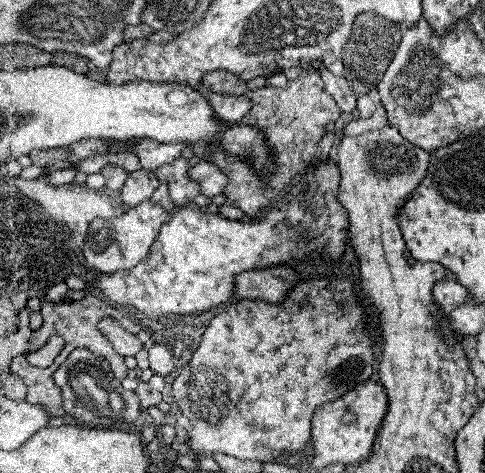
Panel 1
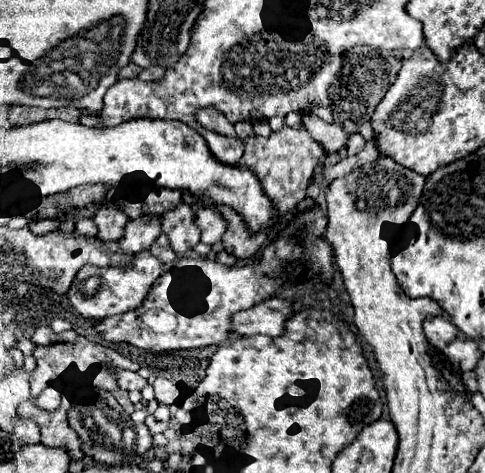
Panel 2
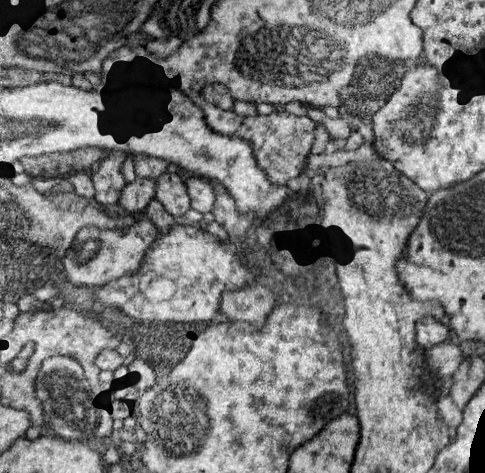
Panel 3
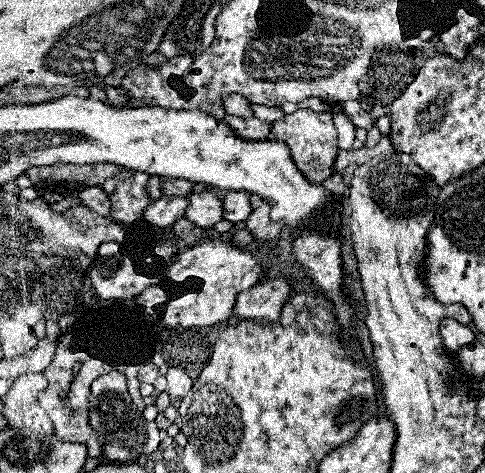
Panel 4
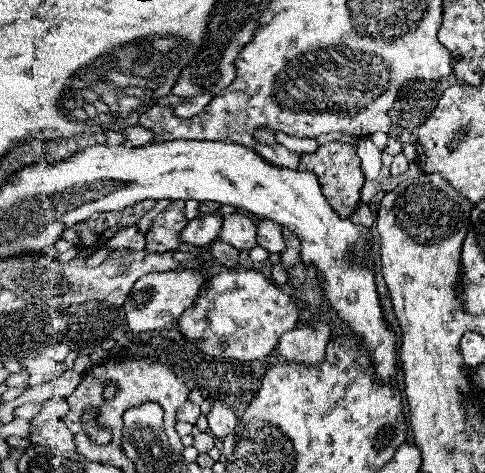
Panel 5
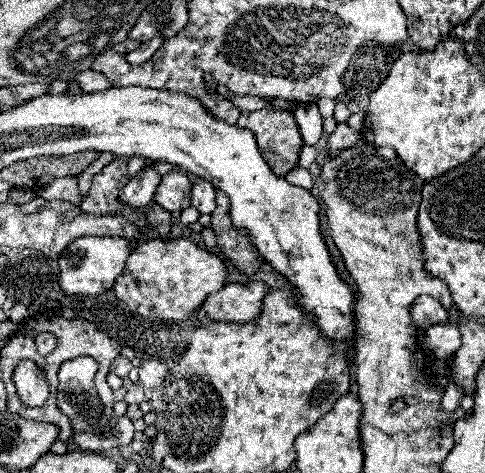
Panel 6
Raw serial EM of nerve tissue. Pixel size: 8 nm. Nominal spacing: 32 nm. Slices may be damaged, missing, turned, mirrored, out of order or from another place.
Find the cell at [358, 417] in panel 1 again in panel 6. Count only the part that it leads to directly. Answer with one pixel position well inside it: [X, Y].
[330, 450]

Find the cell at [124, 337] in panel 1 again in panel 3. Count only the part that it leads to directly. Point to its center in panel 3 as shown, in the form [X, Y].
[109, 360]

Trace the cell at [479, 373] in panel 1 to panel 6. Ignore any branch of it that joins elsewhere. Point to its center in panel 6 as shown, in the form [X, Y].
[451, 400]

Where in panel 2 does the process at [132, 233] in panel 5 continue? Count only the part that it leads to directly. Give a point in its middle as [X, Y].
[84, 227]

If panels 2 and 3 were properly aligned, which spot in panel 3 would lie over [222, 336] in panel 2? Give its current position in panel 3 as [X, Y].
[213, 315]

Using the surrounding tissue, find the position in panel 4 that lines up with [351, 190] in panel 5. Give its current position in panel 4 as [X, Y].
[325, 157]

